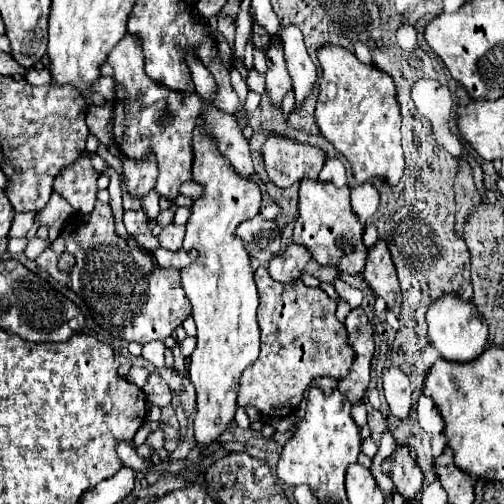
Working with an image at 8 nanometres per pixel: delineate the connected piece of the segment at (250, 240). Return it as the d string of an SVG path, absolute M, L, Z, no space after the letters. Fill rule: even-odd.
M259 214L251 220L245 220L237 228L237 236L243 240L245 250L251 258L261 260L261 264L267 264L275 254L279 246L279 228L275 220L265 220Z

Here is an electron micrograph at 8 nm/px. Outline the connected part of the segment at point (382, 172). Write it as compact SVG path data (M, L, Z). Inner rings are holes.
M325 46L317 52L323 76L319 78L319 98L315 108L315 122L321 136L325 136L337 152L341 152L353 170L357 182L381 178L395 186L405 170L401 150L401 112L395 98L395 84L391 76L365 66L353 52L339 46Z

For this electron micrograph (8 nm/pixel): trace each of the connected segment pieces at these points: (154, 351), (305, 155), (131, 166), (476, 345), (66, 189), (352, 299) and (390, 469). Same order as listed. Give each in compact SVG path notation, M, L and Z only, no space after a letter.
M151 342L151 344L145 344L143 346L143 358L153 366L153 368L163 368L165 366L165 346L163 342Z
M269 136L261 154L269 180L279 188L289 188L303 178L317 180L325 164L325 154L319 148L279 136Z
M147 156L147 160L131 160L123 158L123 180L133 198L145 196L155 186L155 156Z
M441 296L427 310L429 342L437 348L439 356L449 362L471 362L487 350L487 324L479 316L473 302L465 302L459 296Z
M83 156L71 168L59 172L53 184L53 192L59 192L77 212L89 214L97 200L97 178L99 172Z
M341 278L335 280L335 290L339 292L339 296L341 296L351 308L359 308L359 306L361 306L361 300L363 300L363 292L361 292L361 290L355 290L355 288L347 286L345 282L341 282Z
M397 448L385 462L383 472L393 480L395 492L399 492L407 502L415 502L417 494L421 492L423 474L415 460L409 454L409 448Z

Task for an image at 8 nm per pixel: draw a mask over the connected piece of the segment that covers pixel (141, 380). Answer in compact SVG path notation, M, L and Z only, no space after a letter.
M133 366L127 374L127 380L139 388L143 388L147 384L147 378L149 378L149 370L143 368L143 366Z

